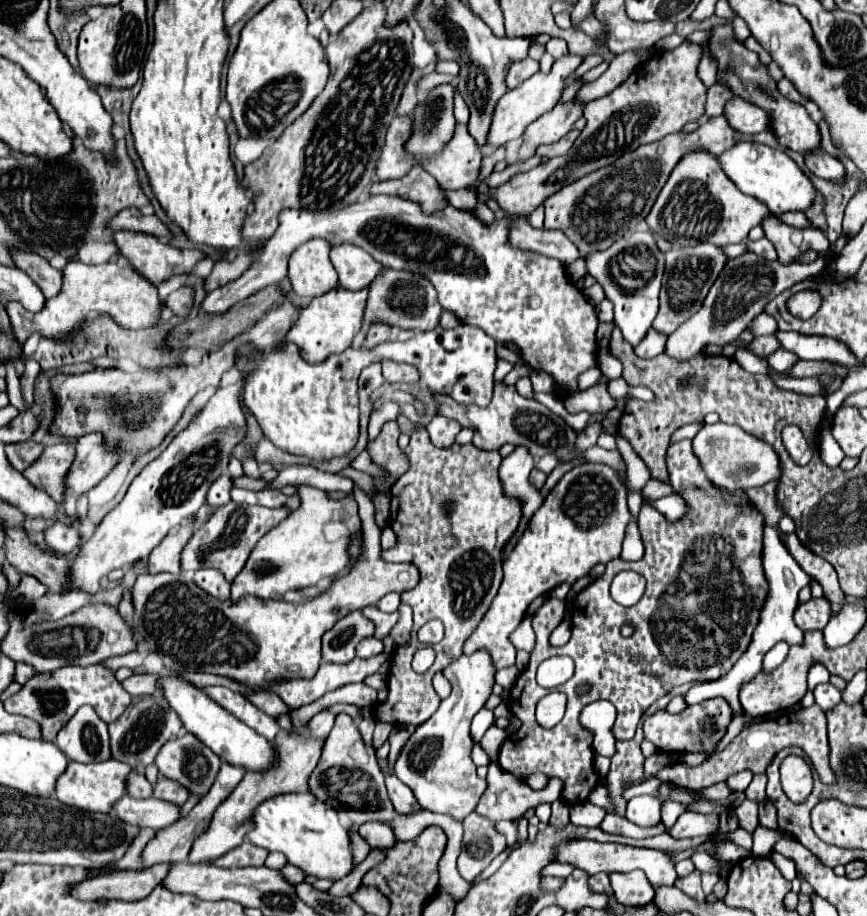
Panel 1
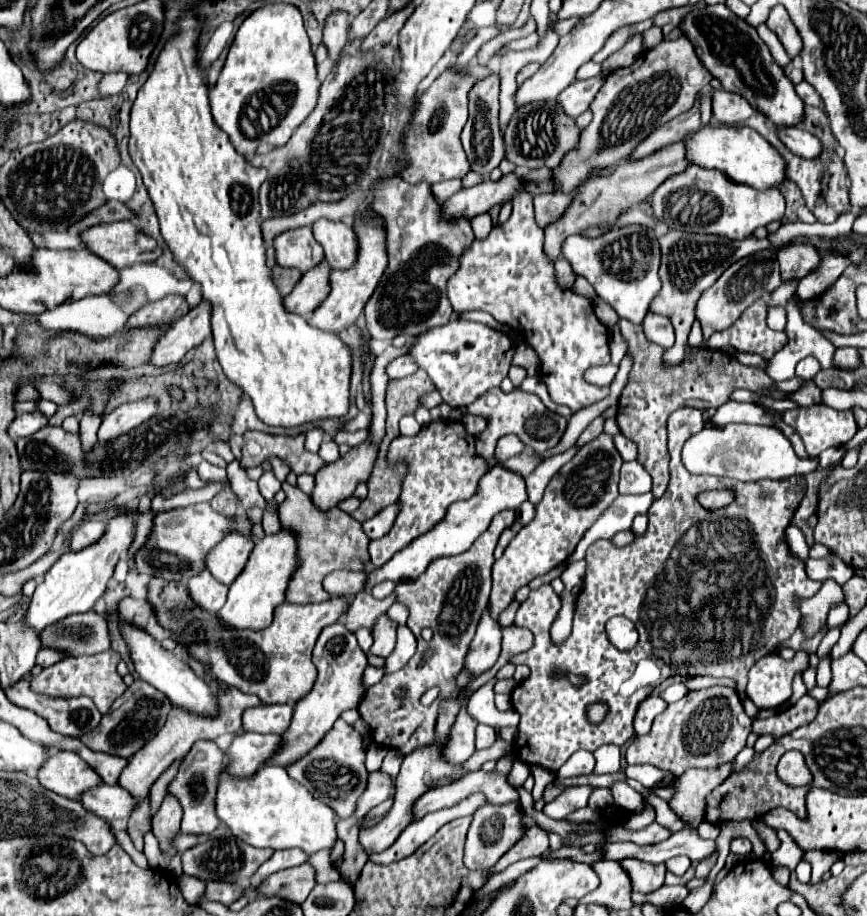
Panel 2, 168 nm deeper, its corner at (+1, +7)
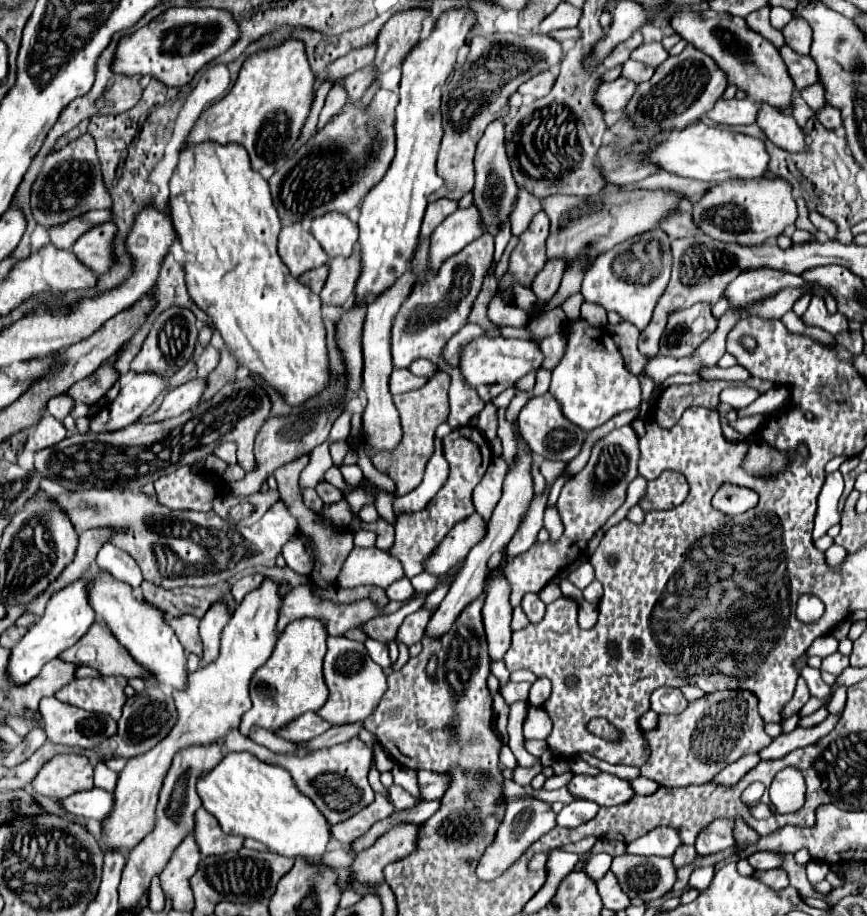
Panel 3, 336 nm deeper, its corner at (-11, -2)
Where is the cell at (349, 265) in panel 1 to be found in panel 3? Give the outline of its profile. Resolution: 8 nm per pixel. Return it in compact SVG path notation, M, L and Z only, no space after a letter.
M333 211L313 219L311 233L321 243L323 251L333 259L337 255L349 257L353 253L357 245L359 229L345 215Z

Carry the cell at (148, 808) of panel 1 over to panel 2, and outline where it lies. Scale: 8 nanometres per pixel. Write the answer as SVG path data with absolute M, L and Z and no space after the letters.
M101 784L101 786L87 790L81 796L81 804L89 812L95 812L97 816L101 816L109 822L117 820L117 818L129 818L133 814L133 810L139 806L137 798L133 798L133 794L129 794L129 790L125 790L119 784L117 786Z

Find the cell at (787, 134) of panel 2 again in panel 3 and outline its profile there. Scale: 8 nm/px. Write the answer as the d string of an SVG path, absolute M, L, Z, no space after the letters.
M759 105L755 123L761 127L767 139L773 141L777 147L787 149L791 153L805 151L807 145L803 141L803 131L795 123L795 119L785 111L777 111L777 107L769 105Z

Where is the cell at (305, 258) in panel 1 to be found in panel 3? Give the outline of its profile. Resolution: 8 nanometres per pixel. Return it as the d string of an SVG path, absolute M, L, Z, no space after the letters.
M293 223L283 227L279 233L279 257L289 267L289 271L299 277L313 267L321 267L329 261L323 247L319 247L317 239L301 227L301 223Z

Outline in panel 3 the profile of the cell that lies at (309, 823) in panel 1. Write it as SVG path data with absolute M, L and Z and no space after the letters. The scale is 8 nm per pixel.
M229 751L217 767L213 767L209 773L205 773L197 779L197 795L201 797L203 807L219 821L221 829L229 835L243 835L243 837L257 839L257 841L265 843L273 853L279 853L285 857L313 859L313 857L325 853L327 841L331 837L327 819L311 803L311 799L307 799L305 795L301 795L297 791L291 775L279 765L263 763L251 753L231 753Z

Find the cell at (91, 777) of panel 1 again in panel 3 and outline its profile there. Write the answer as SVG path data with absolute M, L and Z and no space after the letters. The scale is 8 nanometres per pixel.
M61 753L49 759L33 777L31 787L53 799L63 799L71 793L93 789L93 765L87 757Z

